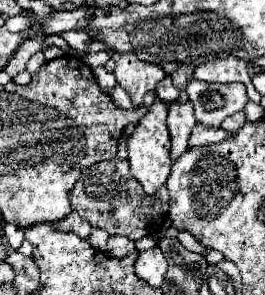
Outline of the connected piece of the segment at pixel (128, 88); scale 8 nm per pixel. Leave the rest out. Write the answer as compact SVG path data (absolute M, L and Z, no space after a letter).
M100 51L89 54L84 62L92 69L100 66L100 58L113 58L115 60L114 74L117 84L129 94L133 106L143 104L143 96L149 90L155 90L157 84L165 78L161 66L141 62L135 54L117 54L117 52Z

